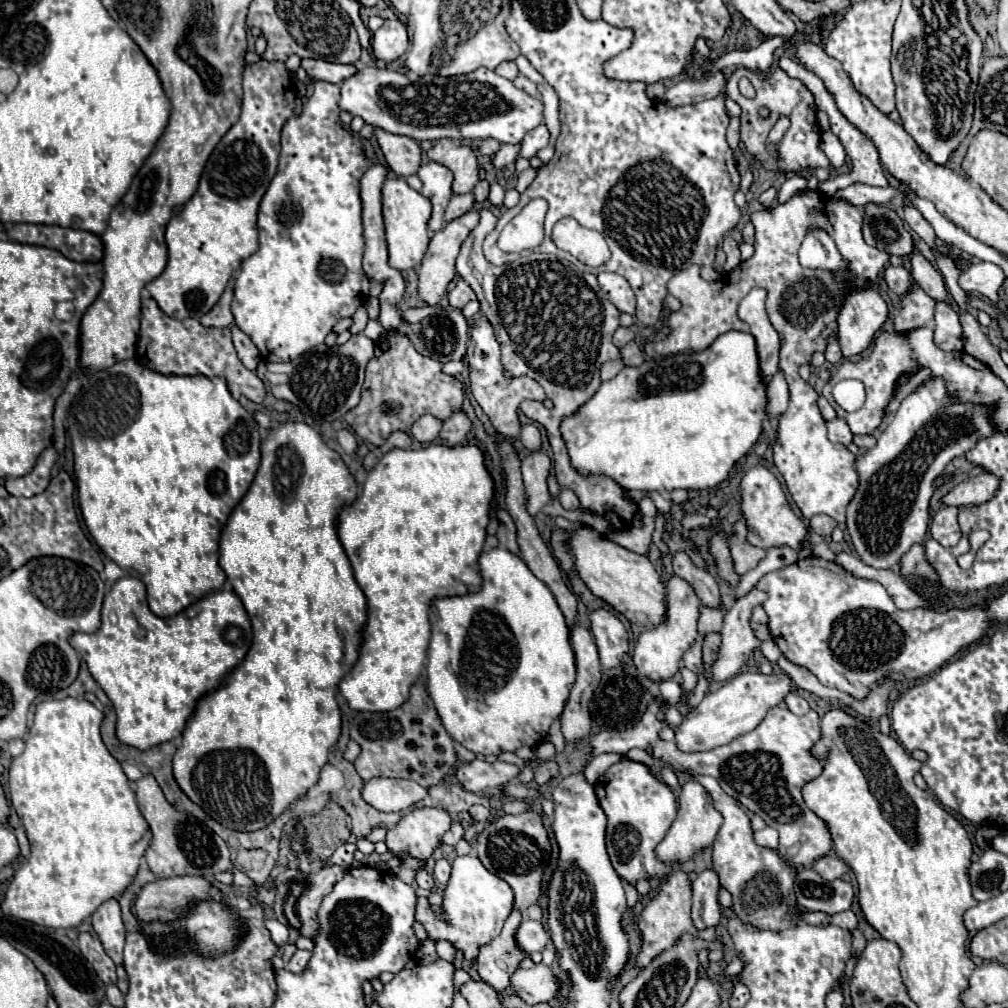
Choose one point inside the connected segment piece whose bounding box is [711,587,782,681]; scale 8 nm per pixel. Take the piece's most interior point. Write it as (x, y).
(739, 640)

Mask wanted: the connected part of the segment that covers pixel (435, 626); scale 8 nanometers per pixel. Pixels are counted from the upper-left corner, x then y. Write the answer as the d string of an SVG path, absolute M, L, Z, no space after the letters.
M501 547L483 551L479 557L479 567L483 575L483 589L479 593L443 597L435 599L431 605L427 689L445 731L475 755L489 757L501 755L505 751L515 753L525 745L525 737L527 747L541 745L549 733L551 723L563 713L575 683L575 653L571 647L571 633L565 623L565 615L559 609L553 593L529 571L529 567L517 555Z

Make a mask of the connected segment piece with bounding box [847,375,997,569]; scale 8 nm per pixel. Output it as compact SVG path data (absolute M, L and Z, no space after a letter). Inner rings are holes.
M933 375L901 401L877 445L857 459L859 489L847 507L847 529L863 563L895 569L913 543L925 541L933 479L943 473L949 461L997 433L991 419L993 409L995 405L969 403L951 395L945 379Z

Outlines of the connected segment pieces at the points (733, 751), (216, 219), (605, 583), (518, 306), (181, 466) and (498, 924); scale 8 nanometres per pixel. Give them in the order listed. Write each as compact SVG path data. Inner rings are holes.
M663 697L653 699L641 721L633 729L625 731L601 731L591 735L589 743L593 747L593 755L599 753L619 753L625 755L631 749L653 749L653 757L669 765L673 771L687 775L687 771L695 771L697 775L711 775L719 781L721 789L735 797L743 807L757 813L769 827L779 831L779 855L789 863L813 863L815 859L827 855L833 847L829 839L829 831L813 811L807 809L801 797L801 787L809 779L815 779L821 773L821 765L811 757L809 749L819 739L819 715L809 711L807 715L793 715L789 709L773 707L767 711L767 717L761 721L757 729L745 733L733 743L717 747L705 753L685 753L675 743L663 741L659 731L667 727L665 721L657 719L657 711L667 701Z
M261 59L245 67L243 93L239 121L213 149L197 193L167 225L169 261L165 271L147 283L161 311L173 319L199 319L211 311L233 273L257 251L257 209L277 173L279 137L285 121L293 115L295 85L283 63Z
M595 529L575 531L571 545L575 553L577 573L583 579L583 583L591 589L593 595L613 605L615 611L623 613L631 623L657 627L667 621L665 583L647 557L627 551L607 539L601 539Z
M481 209L481 221L479 225L469 233L469 237L463 241L461 245L461 253L457 257L457 273L473 287L473 291L477 293L477 299L481 301L481 309L485 311L487 319L491 321L493 329L495 329L495 337L501 343L501 351L503 351L503 367L507 373L515 373L515 375L527 375L533 377L547 393L547 397L553 401L553 409L547 409L543 403L539 401L527 401L521 405L521 411L525 413L527 419L537 421L539 425L545 427L551 449L553 449L553 469L555 469L555 477L559 481L559 485L569 487L581 503L581 509L599 517L607 517L607 521L611 523L611 529L615 533L631 529L633 525L633 517L637 513L637 503L633 499L629 499L625 495L625 489L613 481L607 475L581 475L569 461L569 453L567 453L567 443L561 437L559 425L563 419L571 417L577 413L577 409L581 409L581 405L585 405L599 389L601 381L599 381L599 367L605 361L611 359L621 359L621 351L613 345L611 337L615 333L615 329L619 327L619 311L617 307L613 307L613 303L609 303L597 283L595 275L589 275L581 269L577 269L573 263L569 263L567 259L559 259L555 255L547 255L547 253L529 253L525 255L525 259L519 259L515 263L507 263L507 265L491 265L483 251L483 239L489 231L495 229L497 217L487 211Z
M133 359L115 363L109 369L93 371L87 379L87 387L77 395L77 399L69 407L69 435L73 443L75 453L75 475L77 475L77 489L79 489L79 507L83 521L87 529L91 527L91 537L95 543L103 549L103 553L113 559L127 575L137 577L147 587L147 601L151 611L157 617L173 617L193 603L197 603L201 597L221 591L225 583L225 571L219 567L219 537L221 531L233 511L233 507L241 501L241 497L247 493L259 463L261 463L261 433L255 419L241 407L237 399L227 389L227 381L223 377L205 377L205 375L179 376L161 375L157 371L151 371Z
M471 853L471 855L457 857L453 861L451 879L443 893L441 915L437 917L435 911L431 909L431 905L427 903L427 899L419 897L415 917L425 925L429 939L433 939L433 941L447 939L459 951L463 951L465 959L473 959L473 957L477 957L479 945L489 943L491 939L495 939L501 933L505 919L513 911L513 901L515 901L515 895L513 895L513 889L509 887L509 883L505 883L495 873L487 871L485 865L479 861L479 857L475 853ZM447 919L451 921L451 925L445 923Z

